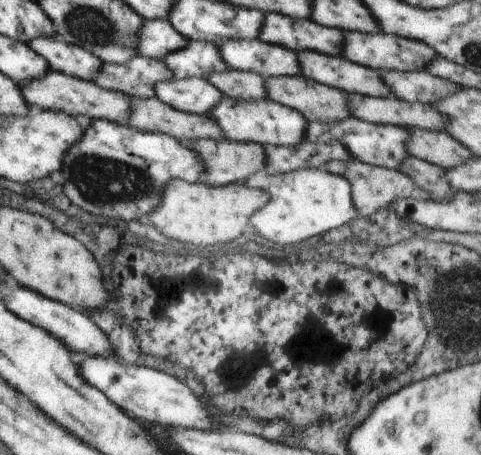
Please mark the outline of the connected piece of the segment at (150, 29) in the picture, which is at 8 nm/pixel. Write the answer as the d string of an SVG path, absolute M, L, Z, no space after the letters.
M147 20L140 33L140 55L163 61L170 52L188 44L188 38L170 24L169 20Z

